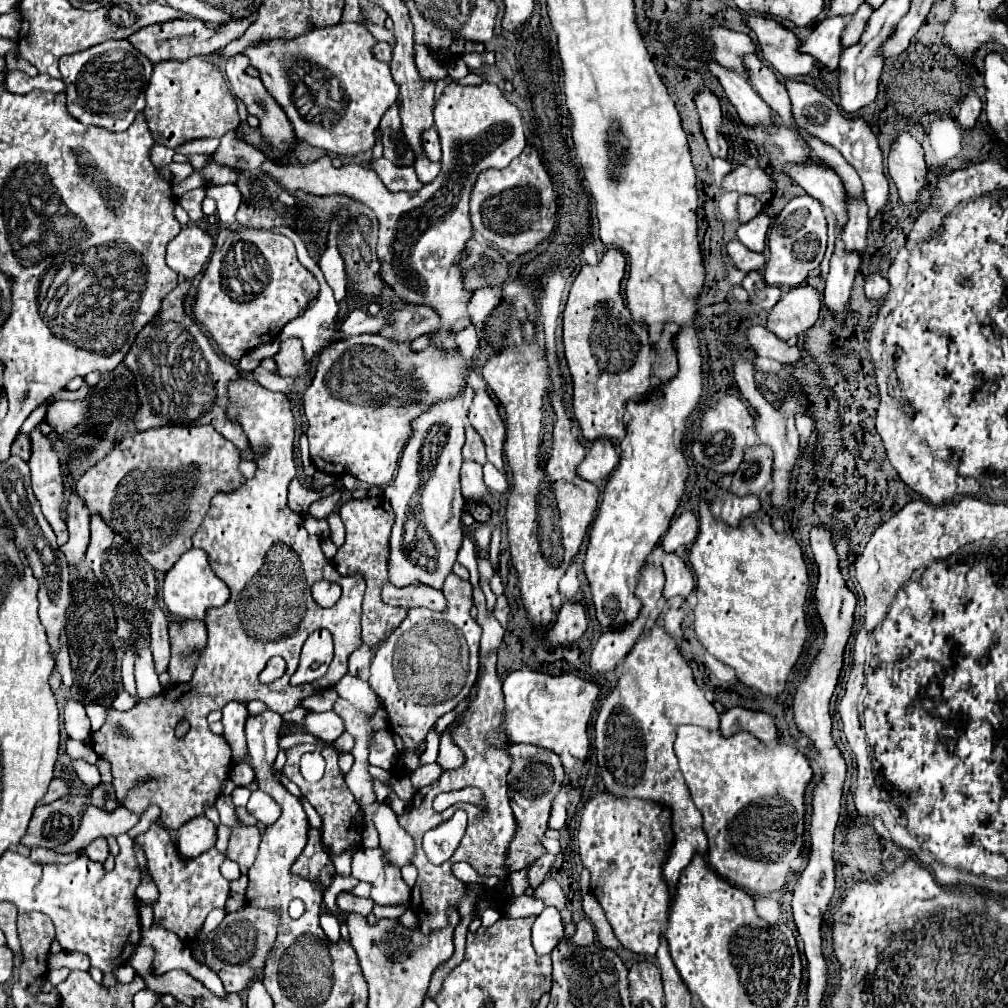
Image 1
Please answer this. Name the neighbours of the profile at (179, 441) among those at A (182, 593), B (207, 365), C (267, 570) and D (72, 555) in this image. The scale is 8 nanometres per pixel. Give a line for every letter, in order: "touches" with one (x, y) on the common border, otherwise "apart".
A: touches (177, 559)
B: touches (196, 424)
C: touches (209, 507)
D: touches (83, 500)

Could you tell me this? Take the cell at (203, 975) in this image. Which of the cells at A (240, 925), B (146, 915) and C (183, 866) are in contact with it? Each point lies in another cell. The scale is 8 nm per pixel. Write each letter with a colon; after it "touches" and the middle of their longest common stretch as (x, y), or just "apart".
A: touches (216, 975)
B: touches (149, 927)
C: touches (172, 931)

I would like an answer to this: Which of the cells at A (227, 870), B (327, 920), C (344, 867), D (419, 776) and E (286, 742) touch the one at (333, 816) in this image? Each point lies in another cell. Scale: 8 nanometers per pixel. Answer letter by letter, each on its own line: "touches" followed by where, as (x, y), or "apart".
A: apart
B: apart
C: touches (333, 852)
D: apart
E: touches (303, 743)

